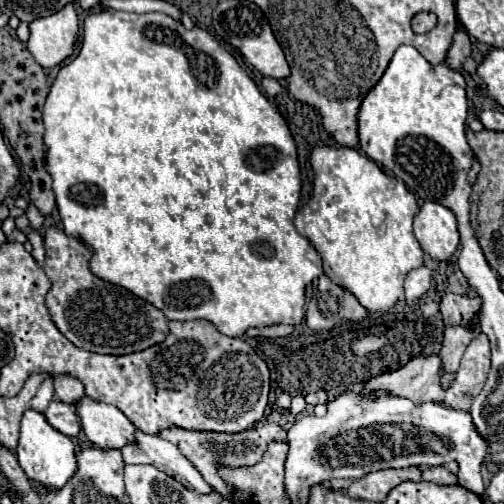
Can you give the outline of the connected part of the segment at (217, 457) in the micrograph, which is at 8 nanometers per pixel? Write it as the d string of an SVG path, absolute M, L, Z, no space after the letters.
M264 424L262 428L250 428L238 434L216 434L216 432L192 432L192 430L184 430L184 428L170 428L170 430L162 430L160 436L168 442L172 442L194 466L196 470L202 474L202 478L214 488L218 490L226 500L232 500L232 486L226 484L218 472L216 466L218 464L230 464L230 466L248 466L248 464L256 464L260 462L266 444L274 442L274 440L286 440L286 432L278 426L278 424Z

